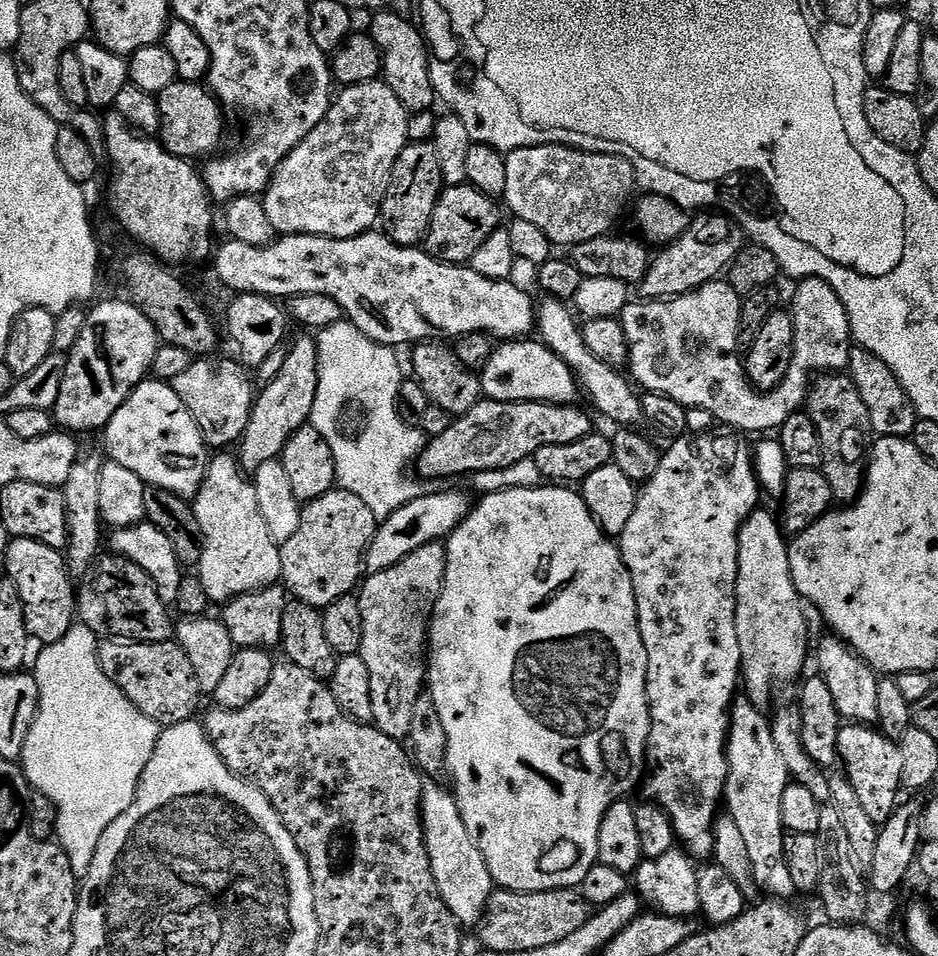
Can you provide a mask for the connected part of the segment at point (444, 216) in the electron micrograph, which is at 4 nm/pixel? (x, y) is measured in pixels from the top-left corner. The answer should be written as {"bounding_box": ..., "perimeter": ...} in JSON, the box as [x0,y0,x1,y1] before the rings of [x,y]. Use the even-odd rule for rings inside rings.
{"bounding_box":[422,184,499,264],"perimeter":[[[469,184],[445,187],[432,211],[432,221],[422,244],[429,256],[443,264],[469,263],[482,242],[499,229],[497,203]]]}

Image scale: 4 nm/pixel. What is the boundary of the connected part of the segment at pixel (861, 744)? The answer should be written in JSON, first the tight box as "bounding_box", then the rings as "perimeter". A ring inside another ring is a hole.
{"bounding_box":[838,722,902,826],"perimeter":[[[848,722],[838,734],[838,750],[843,771],[848,777],[850,786],[854,786],[854,794],[862,801],[866,814],[874,818],[877,826],[882,826],[901,803],[902,785],[902,750],[897,741],[884,735],[879,727],[868,722]]]}

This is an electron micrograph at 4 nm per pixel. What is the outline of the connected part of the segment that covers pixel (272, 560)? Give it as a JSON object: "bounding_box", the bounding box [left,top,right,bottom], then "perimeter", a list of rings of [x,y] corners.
{"bounding_box":[194,454,281,602],"perimeter":[[[228,454],[211,461],[200,491],[194,497],[196,521],[202,537],[198,577],[209,601],[227,602],[249,592],[275,585],[281,579],[280,551],[268,532],[259,510],[256,485],[248,480],[239,463]]]}

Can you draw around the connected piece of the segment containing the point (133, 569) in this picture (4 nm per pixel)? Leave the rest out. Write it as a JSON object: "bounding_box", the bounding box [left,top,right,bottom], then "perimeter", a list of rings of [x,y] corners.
{"bounding_box":[78,554,174,644],"perimeter":[[[108,554],[108,557],[97,559],[87,575],[83,577],[84,589],[78,592],[78,600],[81,605],[93,604],[84,612],[83,623],[93,629],[105,628],[109,637],[120,642],[139,642],[141,644],[163,644],[171,641],[174,636],[174,620],[168,617],[169,605],[164,603],[156,583],[148,577],[146,570],[142,570],[134,562],[125,560],[123,556]]]}

